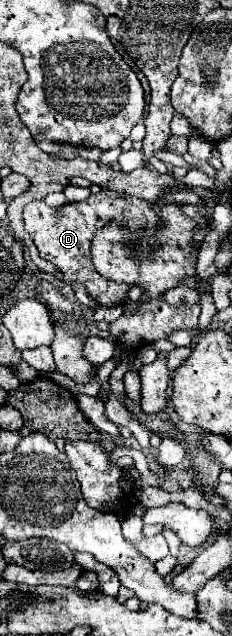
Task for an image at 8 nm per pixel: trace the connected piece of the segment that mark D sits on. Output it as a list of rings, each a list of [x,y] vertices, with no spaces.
[[[101,189],[99,193],[89,195],[83,201],[65,203],[59,209],[47,207],[43,201],[31,201],[23,209],[23,219],[25,219],[25,229],[35,241],[41,259],[53,263],[63,273],[63,283],[83,285],[87,289],[87,295],[103,307],[115,307],[117,303],[123,303],[131,287],[109,281],[93,269],[93,263],[89,257],[91,237],[97,231],[101,231],[105,225],[109,225],[109,221],[117,221],[125,225],[125,229],[141,229],[141,233],[159,233],[161,229],[157,213],[149,209],[145,201],[141,201],[139,197],[111,191],[111,189]]]

